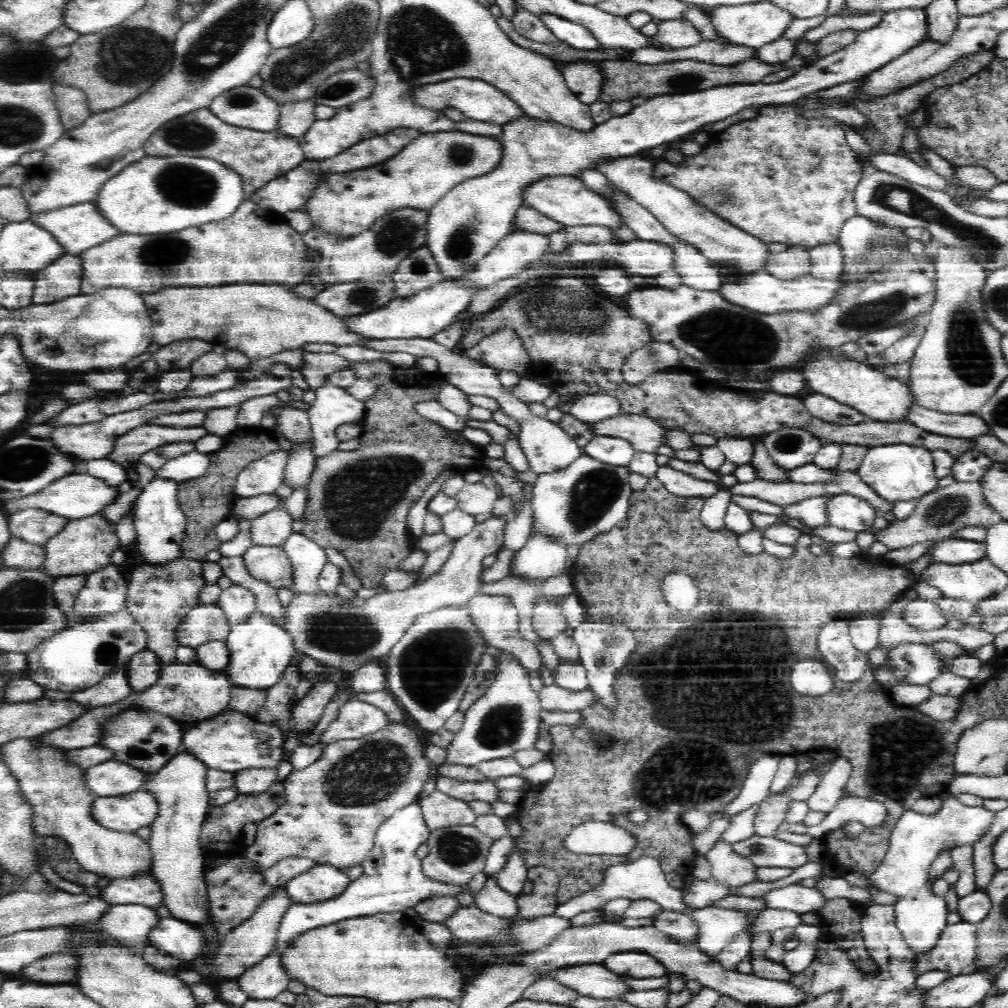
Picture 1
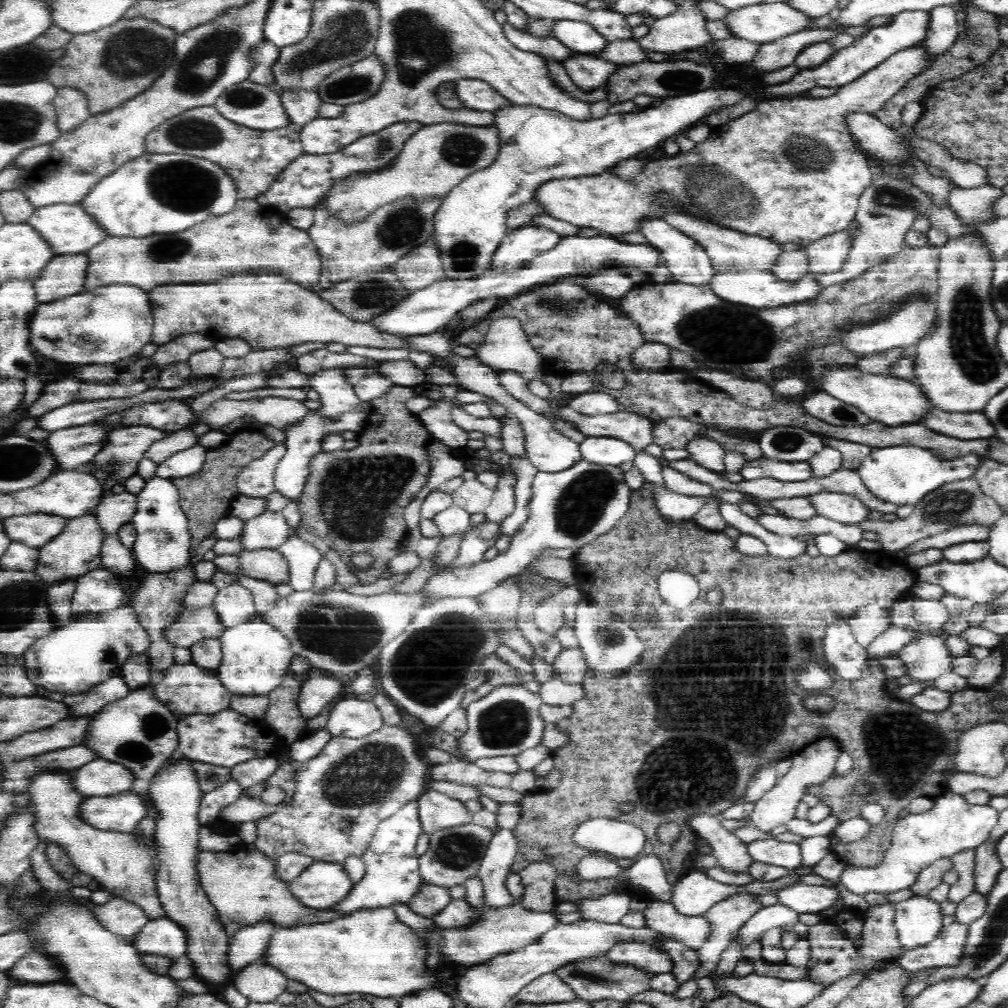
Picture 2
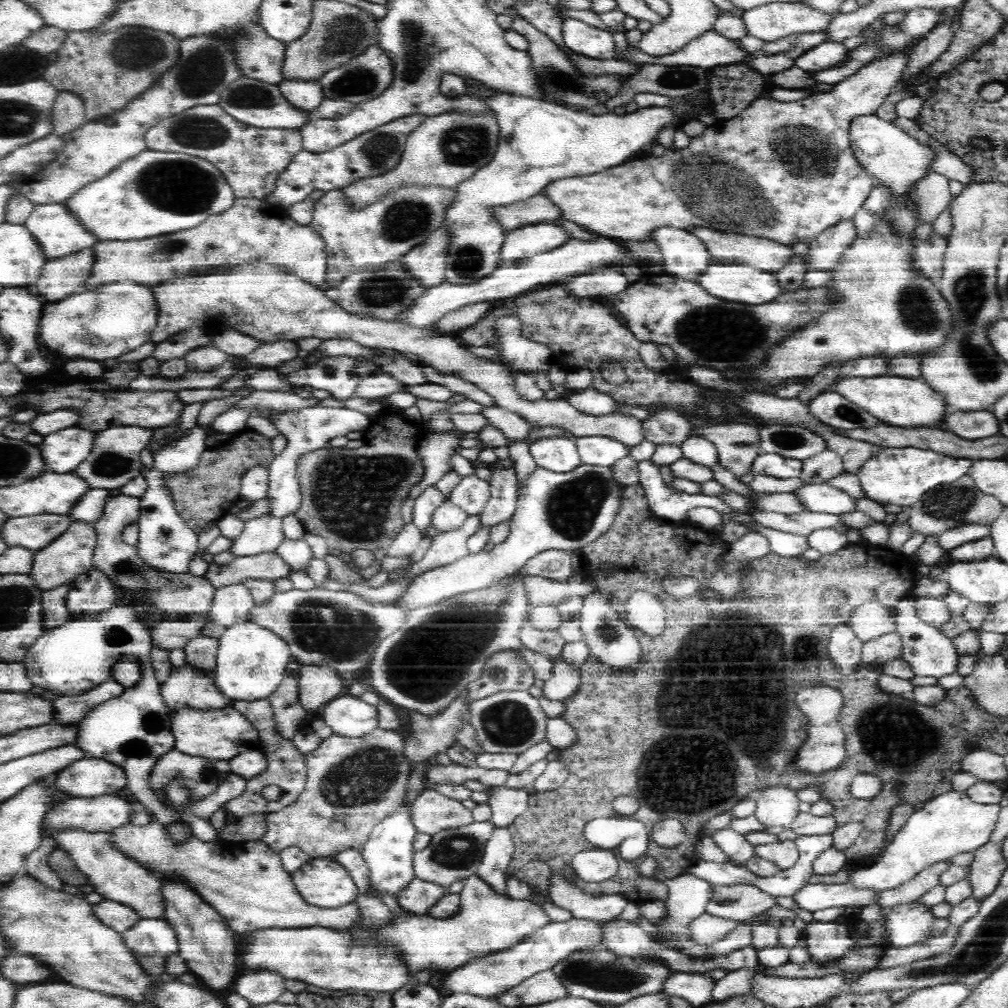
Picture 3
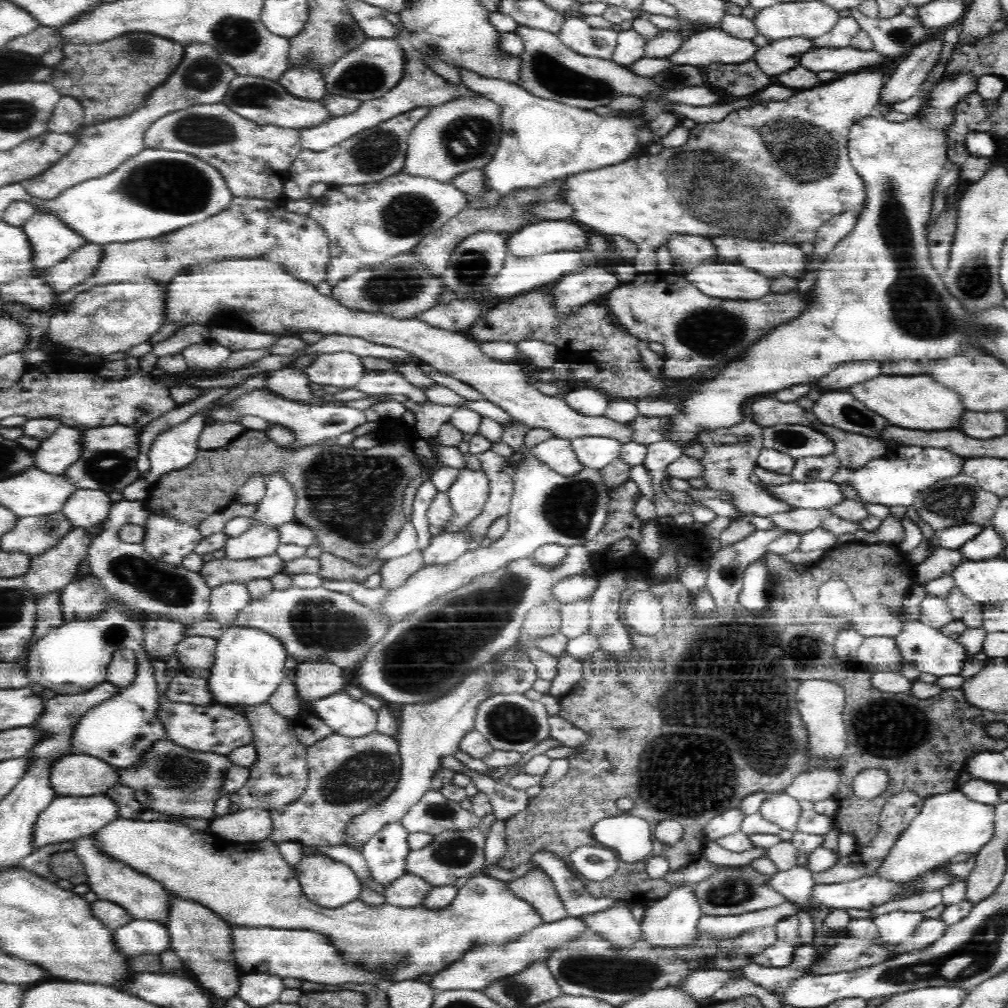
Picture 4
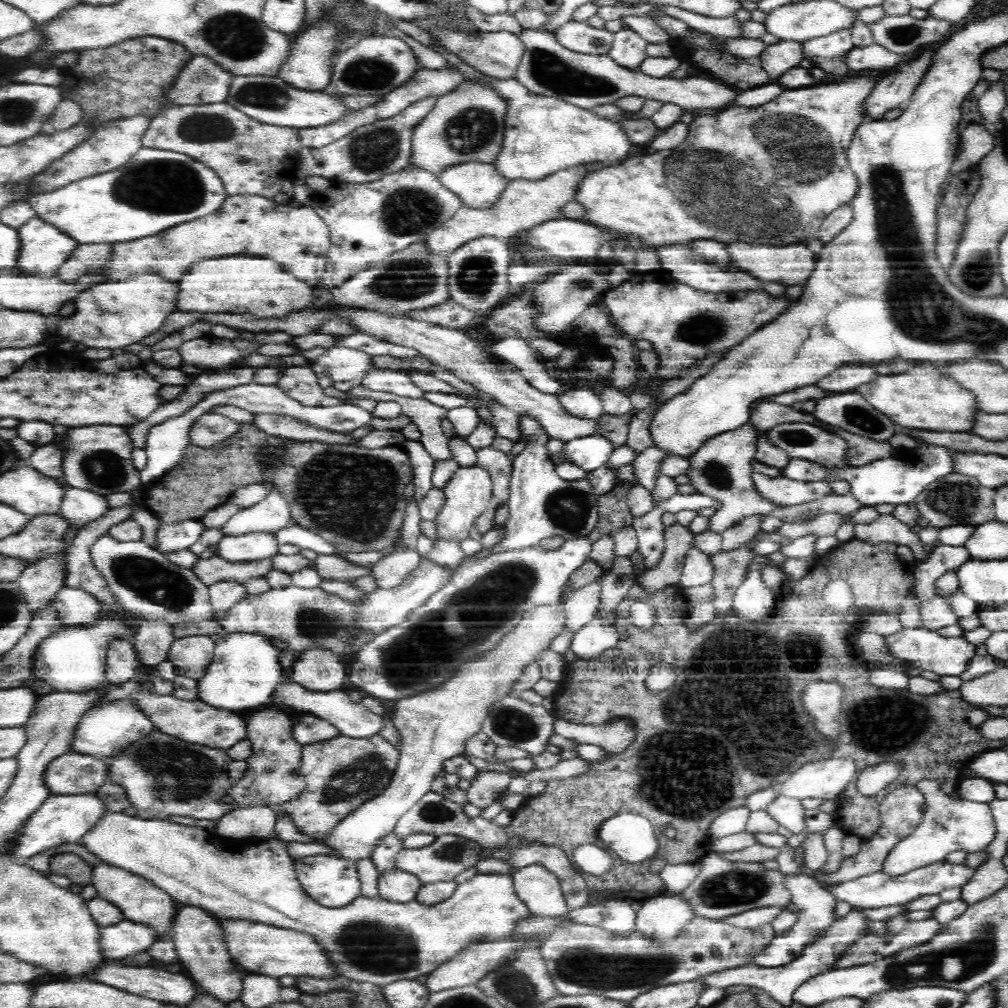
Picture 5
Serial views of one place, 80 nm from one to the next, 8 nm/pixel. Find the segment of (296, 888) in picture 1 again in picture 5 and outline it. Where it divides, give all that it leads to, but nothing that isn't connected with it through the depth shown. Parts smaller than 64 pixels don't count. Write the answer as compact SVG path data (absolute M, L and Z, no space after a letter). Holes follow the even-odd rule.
M328 855L304 856L295 860L295 872L306 895L327 908L346 906L362 894L357 864L352 860Z

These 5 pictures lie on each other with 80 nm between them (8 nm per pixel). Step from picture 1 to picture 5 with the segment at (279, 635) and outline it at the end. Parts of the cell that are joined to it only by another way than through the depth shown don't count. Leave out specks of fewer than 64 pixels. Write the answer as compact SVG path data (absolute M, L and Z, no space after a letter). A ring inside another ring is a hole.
M231 632L215 640L214 656L198 680L198 698L218 710L240 714L270 707L272 694L288 671L280 665L280 652L273 640L251 632Z

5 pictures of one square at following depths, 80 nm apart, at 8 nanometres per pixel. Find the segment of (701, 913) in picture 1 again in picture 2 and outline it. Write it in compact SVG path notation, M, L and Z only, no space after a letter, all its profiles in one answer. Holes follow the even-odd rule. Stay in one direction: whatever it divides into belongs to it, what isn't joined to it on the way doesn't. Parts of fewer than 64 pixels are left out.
M740 892L740 894L733 894L733 896L714 904L707 912L704 912L702 916L711 925L710 943L706 947L699 946L696 950L699 956L699 967L692 980L697 982L700 978L709 976L714 972L724 949L732 943L732 938L739 936L740 930L747 926L750 917L762 908L762 905L758 903L758 898L760 898L758 894L742 894Z

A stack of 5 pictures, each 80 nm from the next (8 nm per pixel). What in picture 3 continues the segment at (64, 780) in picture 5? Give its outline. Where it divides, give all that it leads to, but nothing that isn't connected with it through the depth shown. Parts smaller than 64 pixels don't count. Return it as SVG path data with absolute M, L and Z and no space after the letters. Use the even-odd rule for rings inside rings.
M85 756L71 761L66 768L54 774L55 790L74 797L116 795L127 786L126 773L118 765Z

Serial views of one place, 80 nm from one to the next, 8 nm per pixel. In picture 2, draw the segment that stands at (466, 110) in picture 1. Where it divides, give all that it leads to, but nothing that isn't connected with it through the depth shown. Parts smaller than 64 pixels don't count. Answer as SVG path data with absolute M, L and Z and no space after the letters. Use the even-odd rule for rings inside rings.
M466 78L454 81L456 96L466 108L477 109L478 112L494 113L498 107L508 102L505 96L491 86L491 83Z

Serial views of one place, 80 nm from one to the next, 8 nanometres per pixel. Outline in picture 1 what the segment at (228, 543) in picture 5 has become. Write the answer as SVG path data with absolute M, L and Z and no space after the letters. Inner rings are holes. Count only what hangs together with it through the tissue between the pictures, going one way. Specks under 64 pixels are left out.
M284 507L276 508L250 522L250 540L254 545L277 547L293 533L292 516Z

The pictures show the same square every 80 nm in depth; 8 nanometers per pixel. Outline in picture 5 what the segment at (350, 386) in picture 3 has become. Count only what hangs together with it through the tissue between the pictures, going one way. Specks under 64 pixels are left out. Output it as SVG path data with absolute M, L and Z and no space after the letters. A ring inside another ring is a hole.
M326 348L326 352L312 363L316 377L330 378L336 383L362 379L368 370L372 370L372 356L355 348Z

